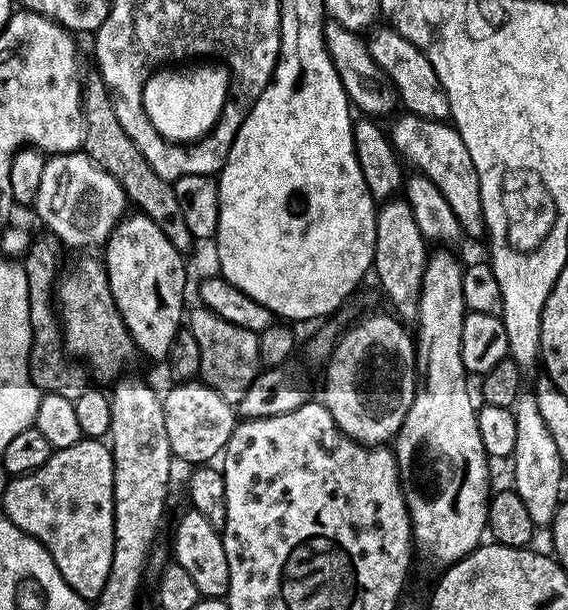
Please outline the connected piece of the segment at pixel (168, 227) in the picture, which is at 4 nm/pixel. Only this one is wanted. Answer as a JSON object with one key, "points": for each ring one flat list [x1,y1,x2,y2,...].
{"points":[[94,76,86,78,83,86,83,121,87,124,83,149,96,165,109,171,109,175,113,175,113,179,117,179,117,183,121,183,121,187,127,193,128,202,138,212,153,219,157,223,157,227,161,227,161,231,165,231,169,243,173,243,173,247,177,247,179,253,190,254,191,244,196,244,197,238,191,234,185,223,181,206,177,204,174,184,161,179,161,175,157,175,157,171,153,171,153,167,149,167,145,155,141,155,137,143,133,143,133,139,129,139,129,135,125,135,121,123,117,123,117,111,113,111,107,84,104,83,102,76]]}

